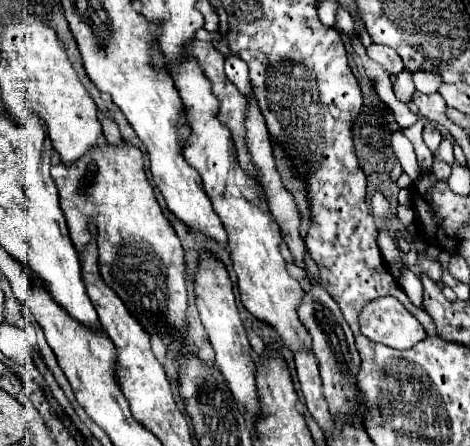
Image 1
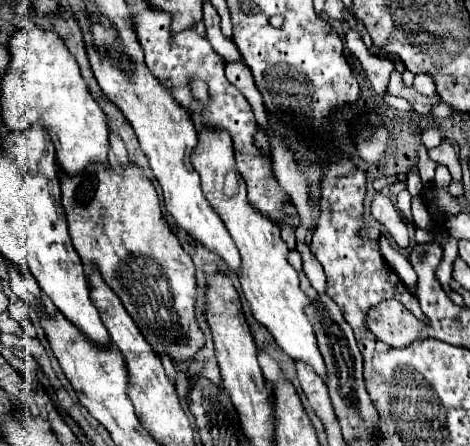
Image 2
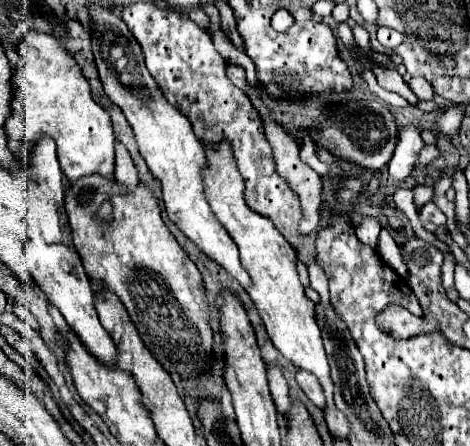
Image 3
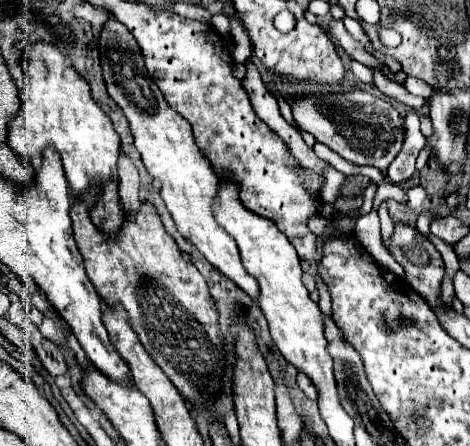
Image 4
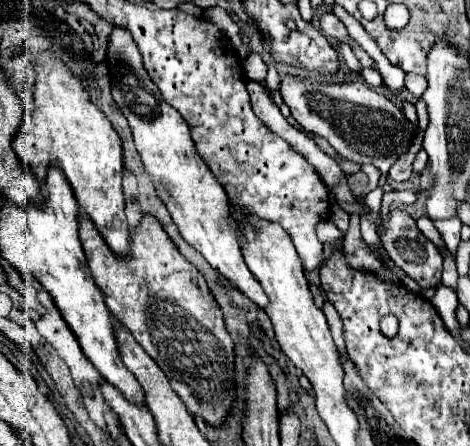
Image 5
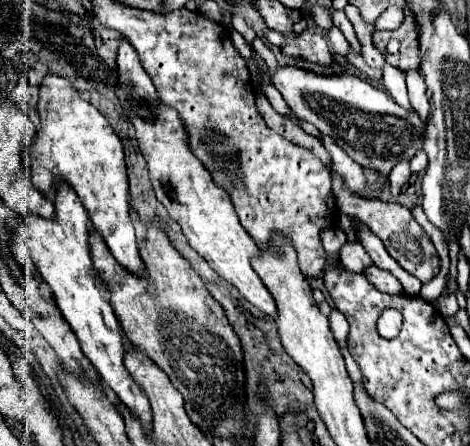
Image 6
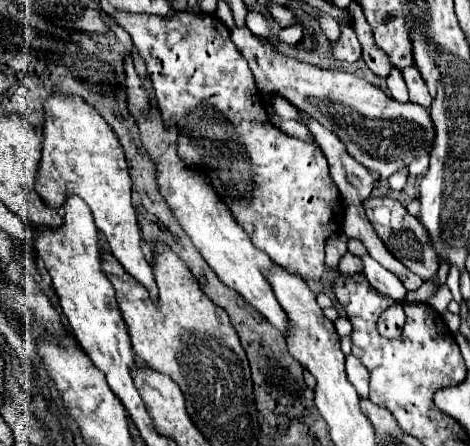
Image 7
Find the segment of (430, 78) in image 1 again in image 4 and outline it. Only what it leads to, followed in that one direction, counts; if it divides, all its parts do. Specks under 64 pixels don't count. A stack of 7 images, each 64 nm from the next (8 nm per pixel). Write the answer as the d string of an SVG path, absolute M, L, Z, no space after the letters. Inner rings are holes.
M408 76L408 78L404 80L404 86L406 86L408 92L412 92L414 96L428 98L428 96L432 94L432 86L430 86L430 84L426 84L426 82L418 80L418 78L412 78L412 76Z

